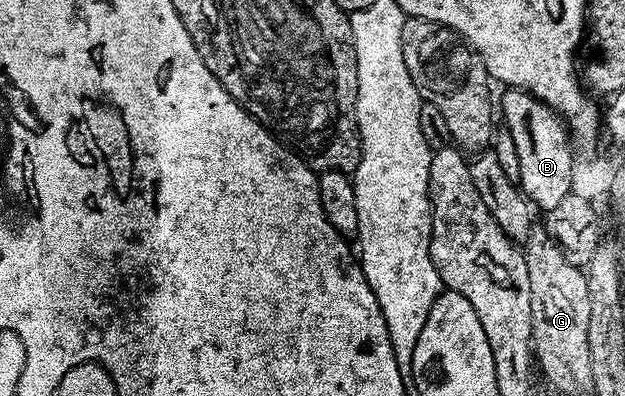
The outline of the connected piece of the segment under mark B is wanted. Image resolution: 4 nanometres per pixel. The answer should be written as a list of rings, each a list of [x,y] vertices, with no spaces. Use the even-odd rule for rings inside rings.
[[[505,87],[498,96],[498,116],[503,127],[508,128],[518,150],[520,191],[536,205],[541,213],[547,214],[566,198],[571,190],[573,148],[569,130],[561,113],[548,104],[542,103],[521,88]]]

